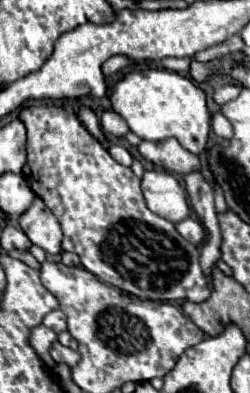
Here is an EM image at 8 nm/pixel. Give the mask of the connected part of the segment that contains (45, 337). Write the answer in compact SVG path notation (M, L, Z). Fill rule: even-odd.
M39 325L39 327L35 327L31 331L31 347L35 349L35 353L43 359L45 367L49 367L49 369L55 365L55 361L49 355L49 349L51 349L53 341L57 341L57 333L53 329L49 329L49 327Z

